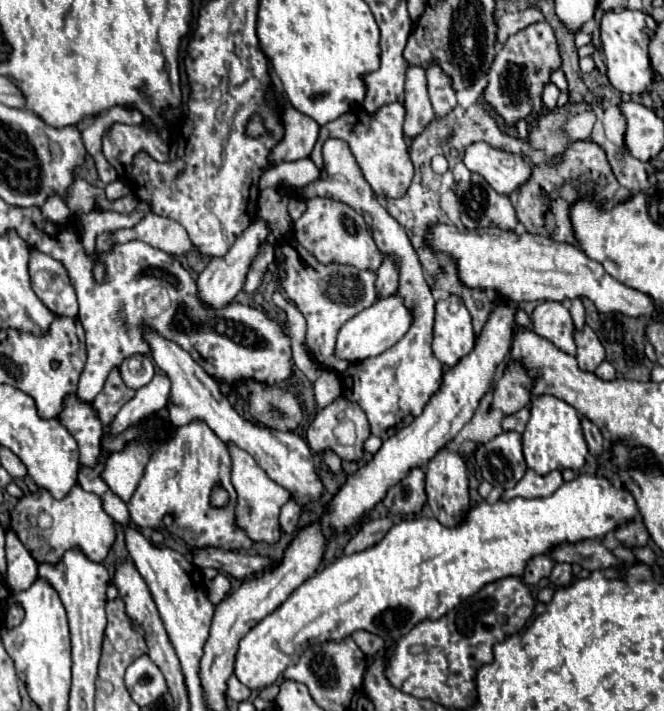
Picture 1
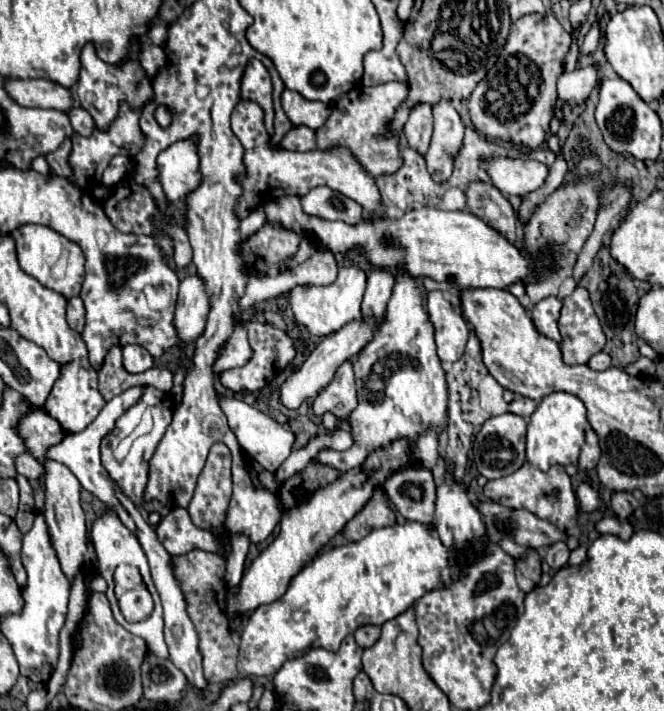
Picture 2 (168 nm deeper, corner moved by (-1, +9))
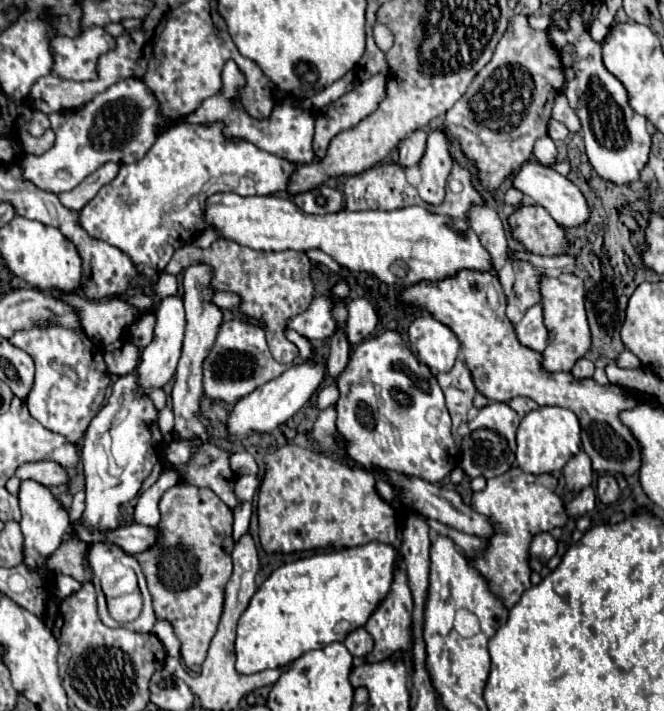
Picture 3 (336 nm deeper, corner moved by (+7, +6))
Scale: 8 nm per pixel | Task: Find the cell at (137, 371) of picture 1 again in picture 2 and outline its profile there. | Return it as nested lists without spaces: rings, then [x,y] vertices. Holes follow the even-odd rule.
[[[124,345],[122,351],[124,351],[124,367],[130,373],[148,371],[154,365],[152,355],[140,345]]]

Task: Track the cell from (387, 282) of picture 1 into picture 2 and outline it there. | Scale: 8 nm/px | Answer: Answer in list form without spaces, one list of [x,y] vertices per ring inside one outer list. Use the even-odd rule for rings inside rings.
[[[372,269],[372,273],[368,275],[368,285],[366,285],[364,301],[362,301],[364,321],[374,317],[380,319],[386,315],[386,305],[392,295],[392,287],[394,287],[394,275],[390,271]]]

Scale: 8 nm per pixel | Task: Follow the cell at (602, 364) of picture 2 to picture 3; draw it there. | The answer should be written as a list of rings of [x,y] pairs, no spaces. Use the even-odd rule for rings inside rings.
[[[580,358],[580,360],[576,362],[576,366],[572,368],[572,374],[574,374],[576,378],[590,378],[590,376],[594,374],[594,362],[590,362],[590,360],[586,360],[586,358]]]

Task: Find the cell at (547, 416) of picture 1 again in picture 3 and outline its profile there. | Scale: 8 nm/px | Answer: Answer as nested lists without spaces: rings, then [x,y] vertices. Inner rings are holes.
[[[542,406],[528,412],[516,432],[516,462],[524,472],[546,474],[562,470],[564,464],[580,450],[580,424],[572,410],[560,406]]]

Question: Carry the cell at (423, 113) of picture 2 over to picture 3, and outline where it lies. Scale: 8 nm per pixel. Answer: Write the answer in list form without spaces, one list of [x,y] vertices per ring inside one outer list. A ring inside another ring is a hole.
[[[414,130],[408,138],[404,138],[398,146],[400,150],[400,164],[406,166],[416,166],[424,154],[426,146],[426,132],[424,130]]]

